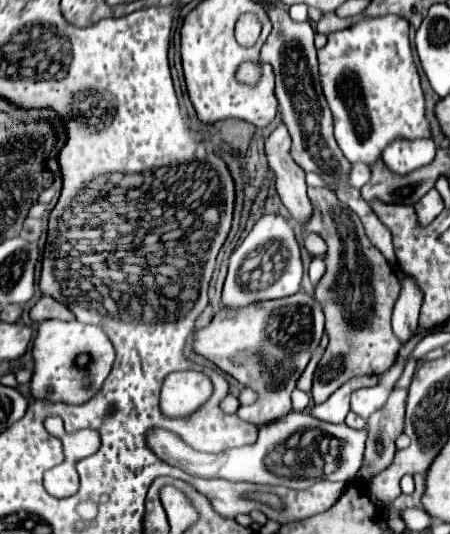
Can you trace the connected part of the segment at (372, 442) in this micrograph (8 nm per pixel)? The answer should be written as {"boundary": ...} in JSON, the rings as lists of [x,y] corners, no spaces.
{"boundary":[[[394,390],[378,412],[368,418],[368,440],[364,452],[364,466],[358,472],[360,480],[370,480],[370,476],[382,472],[390,466],[396,446],[394,440],[402,434],[402,418],[406,406],[406,390]]]}

